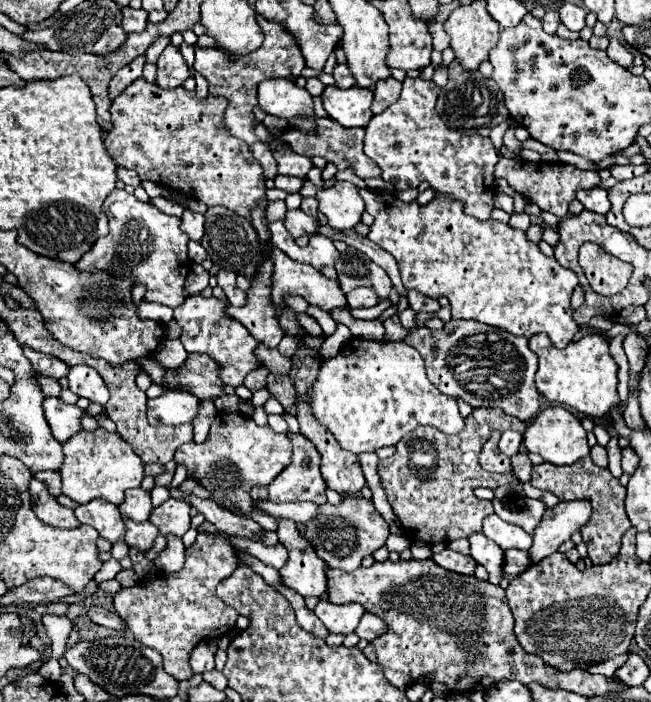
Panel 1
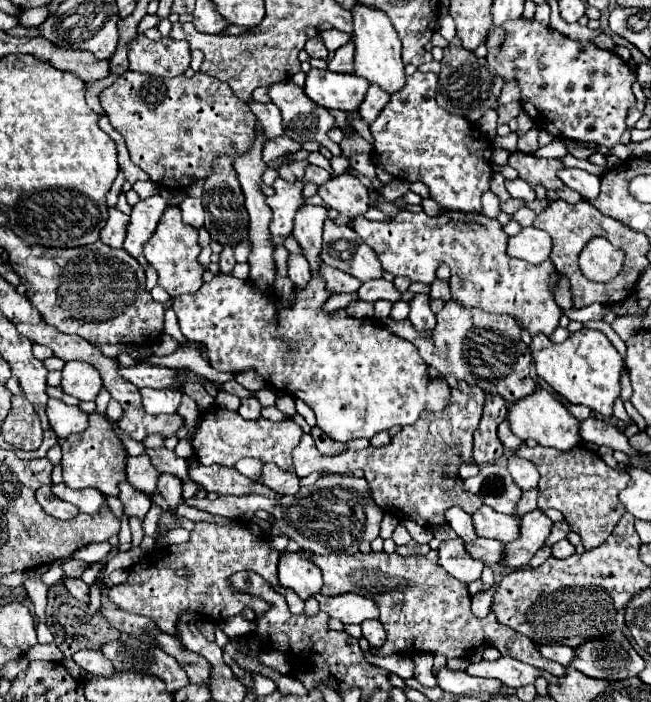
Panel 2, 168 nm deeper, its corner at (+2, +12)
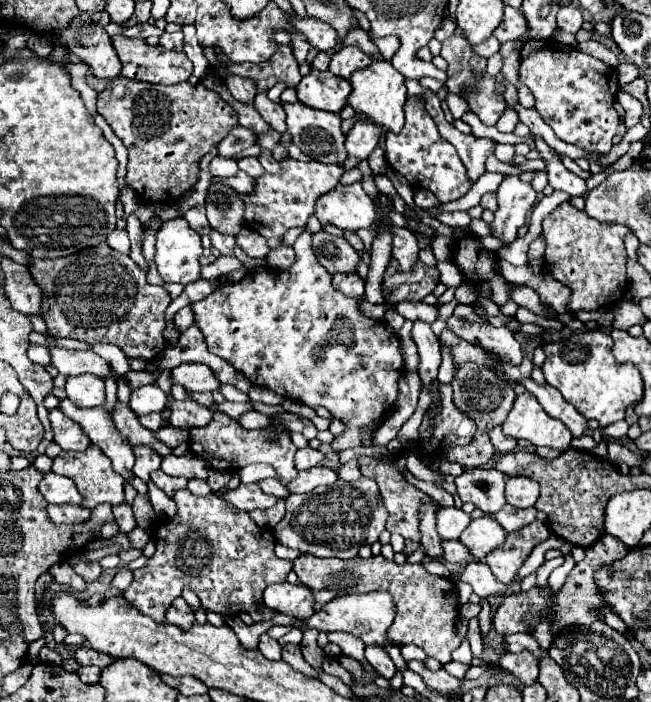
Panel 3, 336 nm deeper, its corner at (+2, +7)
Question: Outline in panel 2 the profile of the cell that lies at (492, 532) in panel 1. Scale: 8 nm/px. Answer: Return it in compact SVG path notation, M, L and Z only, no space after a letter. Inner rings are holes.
M481 506L473 514L473 526L475 534L481 538L493 538L499 542L511 542L517 538L519 532L519 520L501 512L495 512L489 506Z

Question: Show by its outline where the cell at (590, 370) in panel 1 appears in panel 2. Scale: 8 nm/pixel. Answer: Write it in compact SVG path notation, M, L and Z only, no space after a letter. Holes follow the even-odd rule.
M581 328L563 344L555 344L547 336L537 334L531 342L531 354L535 358L537 376L541 376L555 392L571 404L583 404L601 416L613 416L613 404L621 392L619 380L625 362L603 332Z

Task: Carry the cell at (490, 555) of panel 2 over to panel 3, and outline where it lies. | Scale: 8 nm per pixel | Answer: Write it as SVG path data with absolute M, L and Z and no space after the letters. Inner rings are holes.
M443 541L443 559L447 563L463 563L463 561L473 561L473 555L469 553L469 549L465 549L465 545L461 545L461 541Z

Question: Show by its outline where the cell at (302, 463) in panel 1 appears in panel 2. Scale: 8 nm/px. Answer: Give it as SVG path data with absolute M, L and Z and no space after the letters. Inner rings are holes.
M459 380L457 388L451 388L451 398L443 412L423 412L419 420L411 426L405 426L397 436L393 436L391 444L359 452L341 452L335 456L325 456L315 448L315 442L309 434L305 434L299 446L293 450L293 462L297 474L281 472L273 464L265 464L259 476L259 484L271 488L279 496L287 496L299 490L299 478L309 476L311 472L335 472L345 474L349 470L361 468L365 472L365 480L369 482L373 500L385 512L401 518L413 520L419 526L433 528L445 524L445 510L451 506L461 506L467 514L473 514L481 508L479 496L473 496L463 490L463 480L457 474L459 464L463 462L461 454L473 452L473 432L477 430L481 408L483 408L485 392L477 386L465 384Z

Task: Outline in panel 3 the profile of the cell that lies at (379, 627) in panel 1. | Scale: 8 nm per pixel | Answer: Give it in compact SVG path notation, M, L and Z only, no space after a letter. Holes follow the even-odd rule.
M367 645L365 647L365 659L377 669L377 673L385 679L391 679L395 675L395 663L389 657L389 653L385 653L385 649L377 647L377 645Z

